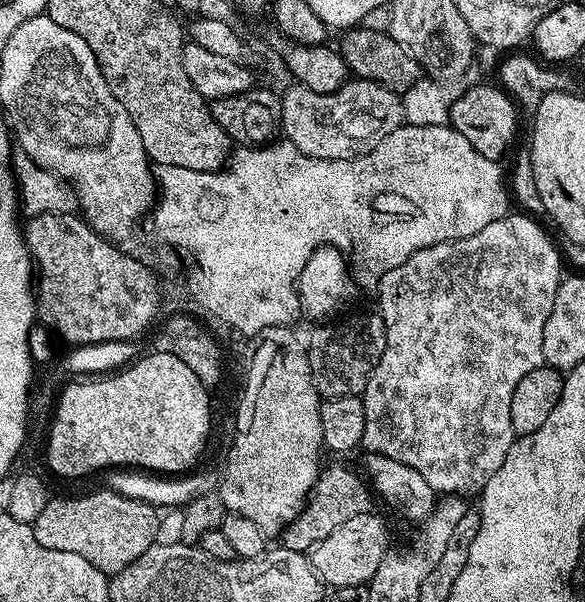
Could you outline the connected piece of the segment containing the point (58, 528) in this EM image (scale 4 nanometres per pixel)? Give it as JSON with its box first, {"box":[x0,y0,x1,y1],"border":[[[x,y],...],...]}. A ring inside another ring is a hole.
{"box":[32,492,159,574],"border":[[[87,492],[83,496],[61,496],[50,498],[47,506],[43,506],[43,514],[35,518],[32,530],[39,546],[47,546],[47,550],[67,550],[67,554],[79,554],[106,574],[112,574],[131,566],[135,558],[139,558],[153,544],[157,543],[157,521],[159,512],[154,505],[144,500],[129,500],[114,492]]]}

